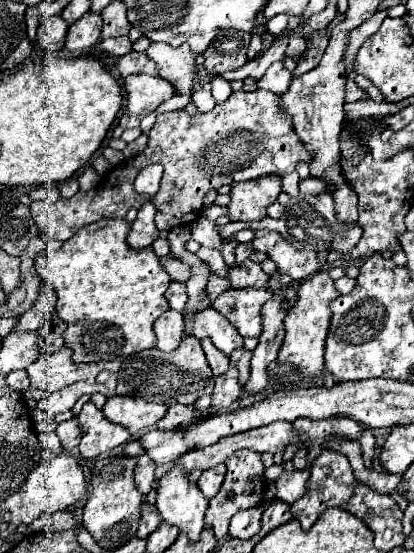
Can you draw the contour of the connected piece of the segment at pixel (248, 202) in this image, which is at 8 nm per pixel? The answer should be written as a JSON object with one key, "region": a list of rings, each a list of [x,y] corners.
{"region":[[[269,174],[265,178],[255,178],[253,182],[239,182],[231,190],[229,218],[231,220],[263,220],[267,206],[277,202],[281,194],[281,178]]]}

